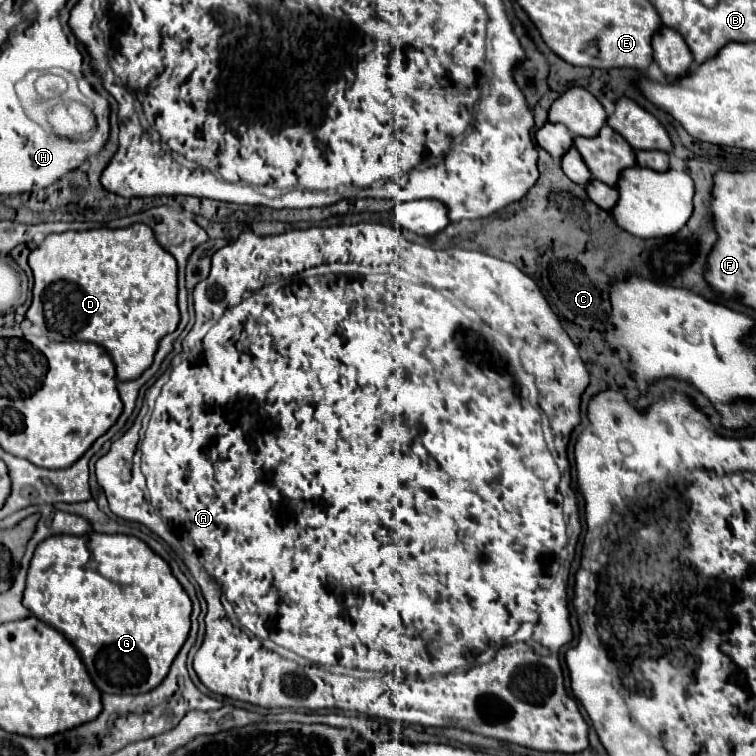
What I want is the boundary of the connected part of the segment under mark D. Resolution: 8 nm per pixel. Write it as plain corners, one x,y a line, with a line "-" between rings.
144,223
124,229
52,233
30,253
28,263
34,273
34,289
26,319
38,325
50,341
90,341
104,347
116,365
118,381
138,379
152,365
160,339
178,327
176,259
158,245

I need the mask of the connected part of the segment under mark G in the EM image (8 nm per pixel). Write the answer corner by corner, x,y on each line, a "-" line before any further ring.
88,533
88,535
56,535
56,537
48,537
44,543
40,543
34,551
30,569
28,569
28,581
26,581
26,591
24,591
24,607
32,611
34,617
38,617
40,621
46,621
50,627
58,629
60,633
66,635
66,639
76,647
76,651
80,653
94,685
102,691
102,693
120,693
120,695
136,695
136,693
148,693
152,691
156,685
160,685
160,681
168,675
170,665
176,657
176,653
180,651
182,643
188,637
190,631
190,615
192,615
192,601
188,597
188,593
184,591
184,587
178,583
178,579
172,575
170,565
156,555
144,541
132,537
132,535
106,535
106,533

